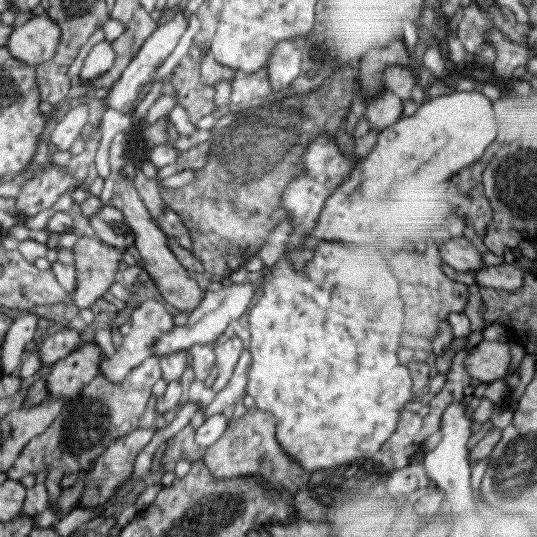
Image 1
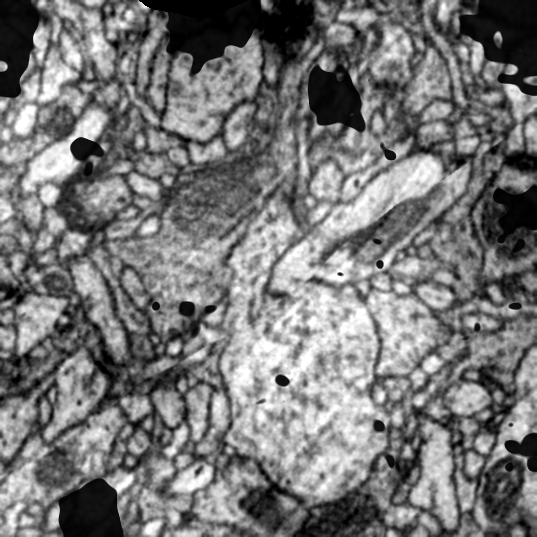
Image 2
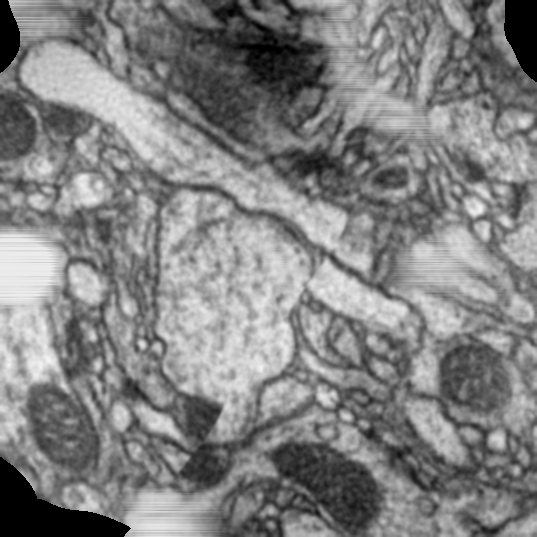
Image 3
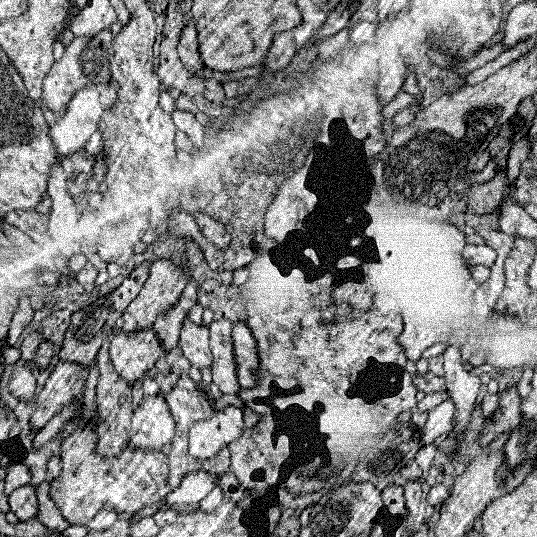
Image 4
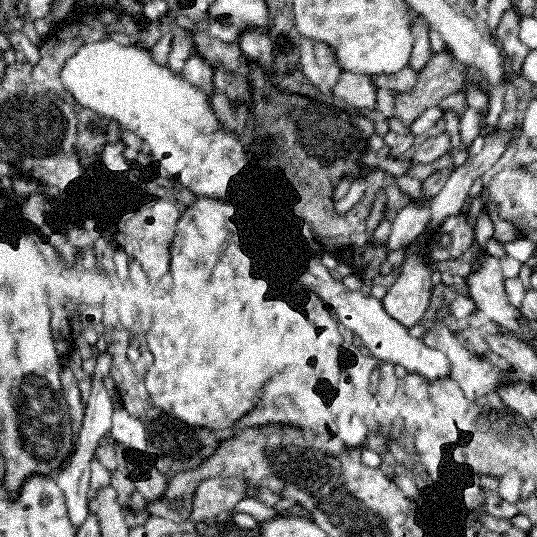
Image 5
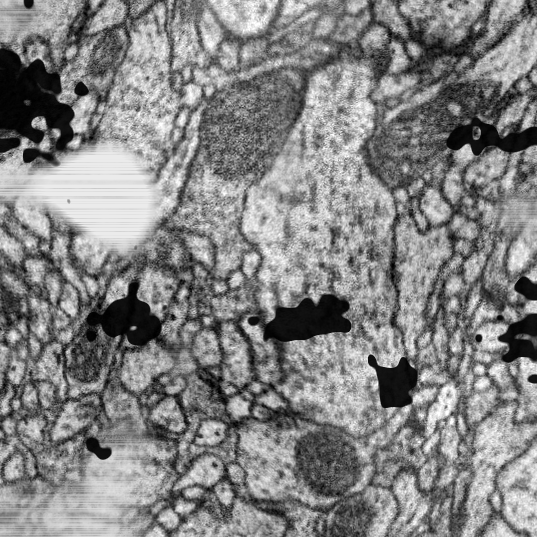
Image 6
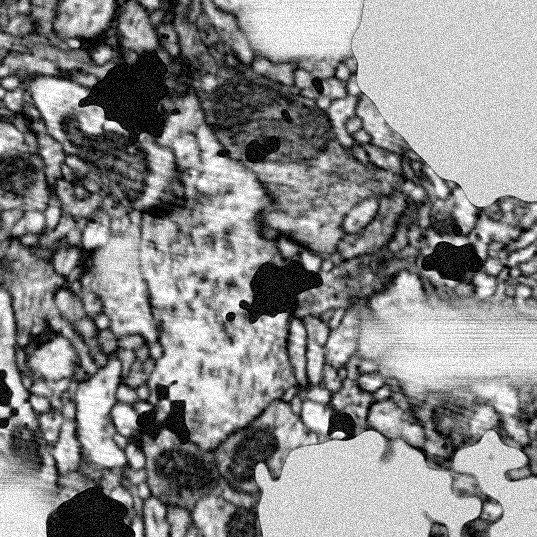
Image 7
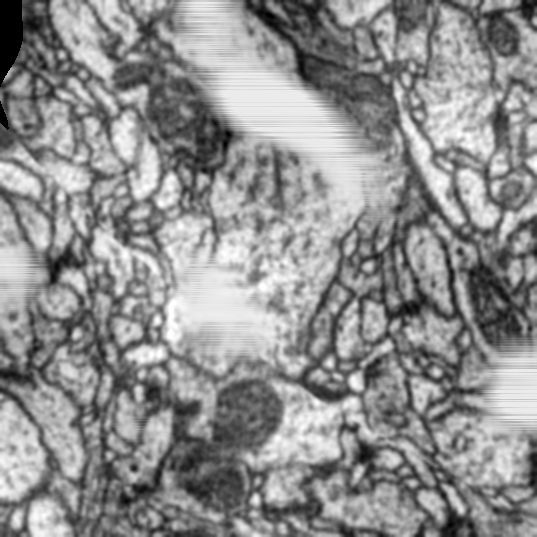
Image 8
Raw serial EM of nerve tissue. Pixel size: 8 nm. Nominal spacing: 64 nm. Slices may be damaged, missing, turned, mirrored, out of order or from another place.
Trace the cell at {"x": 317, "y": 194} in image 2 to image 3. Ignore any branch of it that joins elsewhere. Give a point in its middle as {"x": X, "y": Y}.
{"x": 140, "y": 76}

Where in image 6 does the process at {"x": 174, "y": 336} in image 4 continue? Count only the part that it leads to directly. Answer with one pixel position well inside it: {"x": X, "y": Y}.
{"x": 169, "y": 332}

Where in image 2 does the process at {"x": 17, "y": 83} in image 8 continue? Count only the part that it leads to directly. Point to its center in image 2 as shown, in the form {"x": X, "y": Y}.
{"x": 536, "y": 138}

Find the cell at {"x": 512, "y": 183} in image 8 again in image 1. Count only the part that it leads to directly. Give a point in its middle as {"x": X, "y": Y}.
{"x": 110, "y": 227}

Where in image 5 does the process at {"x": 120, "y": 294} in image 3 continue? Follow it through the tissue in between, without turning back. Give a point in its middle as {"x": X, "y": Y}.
{"x": 126, "y": 315}

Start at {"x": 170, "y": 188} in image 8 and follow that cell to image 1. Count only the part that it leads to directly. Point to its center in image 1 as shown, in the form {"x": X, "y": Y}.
{"x": 458, "y": 254}

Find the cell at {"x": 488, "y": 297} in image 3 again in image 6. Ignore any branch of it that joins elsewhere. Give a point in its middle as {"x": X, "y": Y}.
{"x": 29, "y": 396}

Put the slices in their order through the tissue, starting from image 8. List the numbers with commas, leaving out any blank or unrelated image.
8, 6, 4, 7, 2, 1, 5, 3

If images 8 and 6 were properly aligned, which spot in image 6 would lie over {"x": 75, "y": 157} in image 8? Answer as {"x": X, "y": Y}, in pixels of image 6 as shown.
{"x": 522, "y": 162}

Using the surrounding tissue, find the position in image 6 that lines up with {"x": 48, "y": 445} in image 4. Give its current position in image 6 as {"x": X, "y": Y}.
{"x": 67, "y": 463}

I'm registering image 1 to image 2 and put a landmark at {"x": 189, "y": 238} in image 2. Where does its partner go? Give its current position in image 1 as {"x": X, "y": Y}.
{"x": 225, "y": 188}

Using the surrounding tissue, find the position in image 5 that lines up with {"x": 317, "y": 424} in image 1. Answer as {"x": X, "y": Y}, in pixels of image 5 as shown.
{"x": 216, "y": 381}

